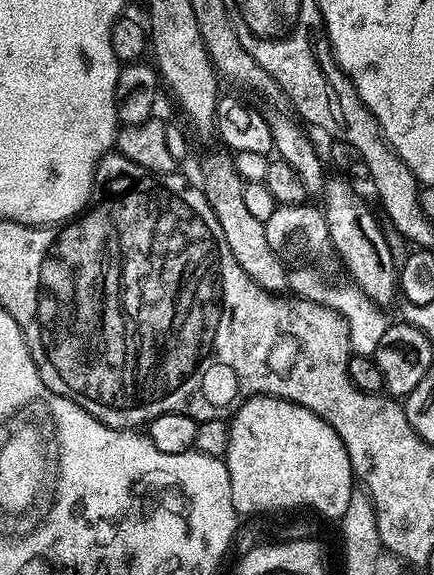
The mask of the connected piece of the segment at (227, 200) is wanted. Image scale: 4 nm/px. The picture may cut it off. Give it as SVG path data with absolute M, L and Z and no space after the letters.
M234 163L211 164L203 172L201 187L213 214L217 214L217 222L221 222L221 231L225 234L225 242L229 242L229 251L237 258L237 266L269 293L283 294L288 291L288 265L280 260L269 246L269 238L265 238L263 221L257 219L247 208L243 197L245 181L237 174Z

